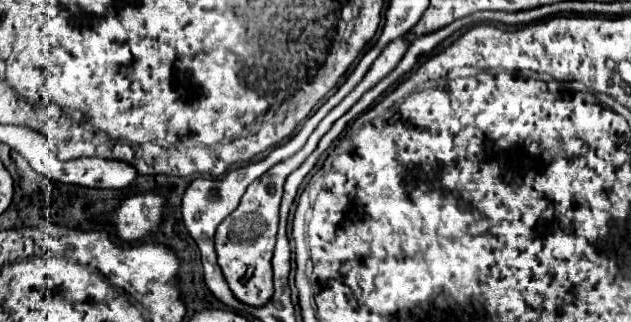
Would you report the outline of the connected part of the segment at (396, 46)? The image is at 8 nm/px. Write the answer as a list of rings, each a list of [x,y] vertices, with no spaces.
[[[405,34],[397,40],[393,40],[391,44],[387,44],[381,52],[381,56],[373,62],[373,66],[369,68],[369,72],[365,74],[365,78],[357,84],[357,88],[345,96],[315,128],[313,136],[307,140],[307,144],[291,158],[275,164],[273,168],[269,168],[261,178],[257,178],[247,192],[241,198],[241,204],[237,206],[237,210],[233,214],[229,214],[217,228],[215,234],[215,250],[217,250],[217,258],[219,258],[219,266],[223,270],[223,276],[231,288],[231,292],[245,304],[251,306],[263,306],[271,294],[273,294],[273,268],[271,268],[271,258],[273,258],[273,250],[275,250],[275,236],[277,236],[277,222],[279,222],[279,202],[281,202],[281,194],[283,194],[283,184],[287,174],[291,174],[293,170],[297,170],[305,158],[317,148],[321,136],[333,126],[335,120],[339,120],[369,88],[373,88],[379,80],[383,80],[403,58],[403,54],[407,52],[407,46],[411,44],[413,34]]]

